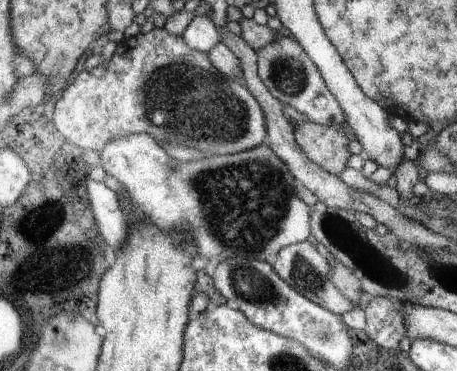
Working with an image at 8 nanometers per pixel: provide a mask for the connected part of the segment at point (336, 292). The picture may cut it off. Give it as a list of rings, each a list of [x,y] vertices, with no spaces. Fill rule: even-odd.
[[[310,241],[298,242],[281,249],[276,256],[276,262],[271,263],[279,273],[284,282],[289,283],[304,298],[311,299],[312,302],[319,303],[321,307],[332,311],[334,314],[342,315],[352,309],[355,304],[348,299],[332,282],[332,267],[328,266],[326,258],[316,249]]]

